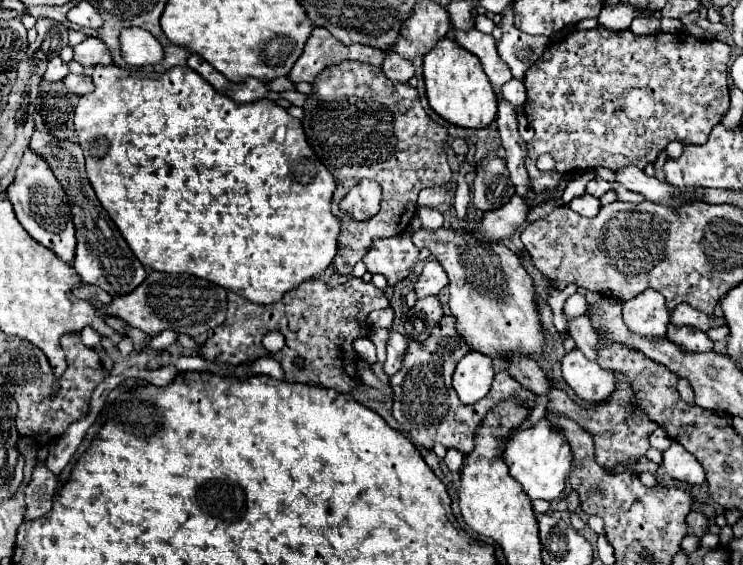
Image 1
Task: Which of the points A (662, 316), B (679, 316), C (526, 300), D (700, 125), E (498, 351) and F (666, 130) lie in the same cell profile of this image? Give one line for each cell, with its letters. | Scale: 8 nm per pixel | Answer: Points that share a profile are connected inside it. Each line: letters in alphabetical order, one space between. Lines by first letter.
A
B
C E
D F

